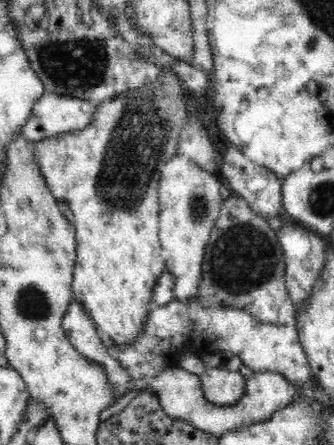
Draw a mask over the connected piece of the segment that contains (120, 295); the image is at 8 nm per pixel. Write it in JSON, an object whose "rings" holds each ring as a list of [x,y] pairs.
{"rings":[[[161,69],[159,86],[129,89],[95,106],[91,122],[81,130],[45,137],[35,142],[36,164],[57,200],[68,204],[74,215],[76,265],[73,298],[87,310],[91,321],[109,341],[120,348],[133,342],[146,325],[153,303],[154,285],[166,270],[159,238],[160,205],[158,191],[160,173],[178,151],[178,139],[186,123],[184,87],[172,70]]]}

